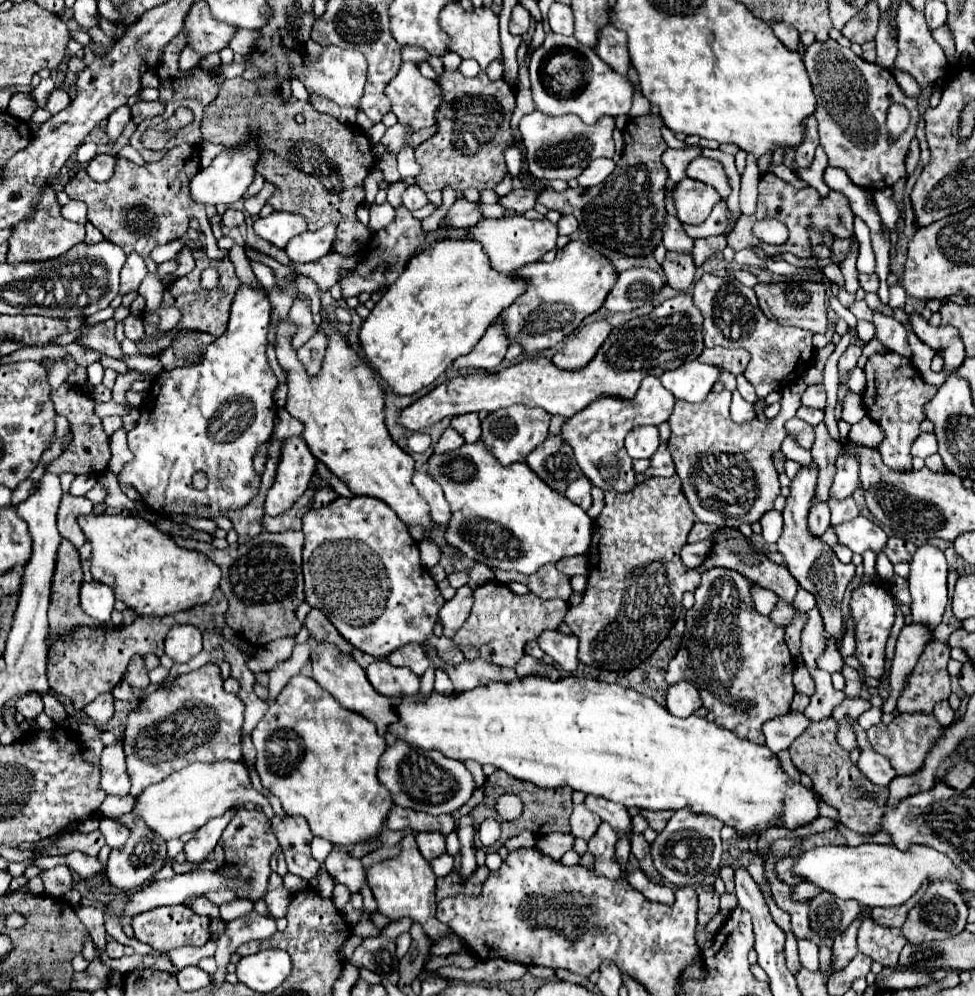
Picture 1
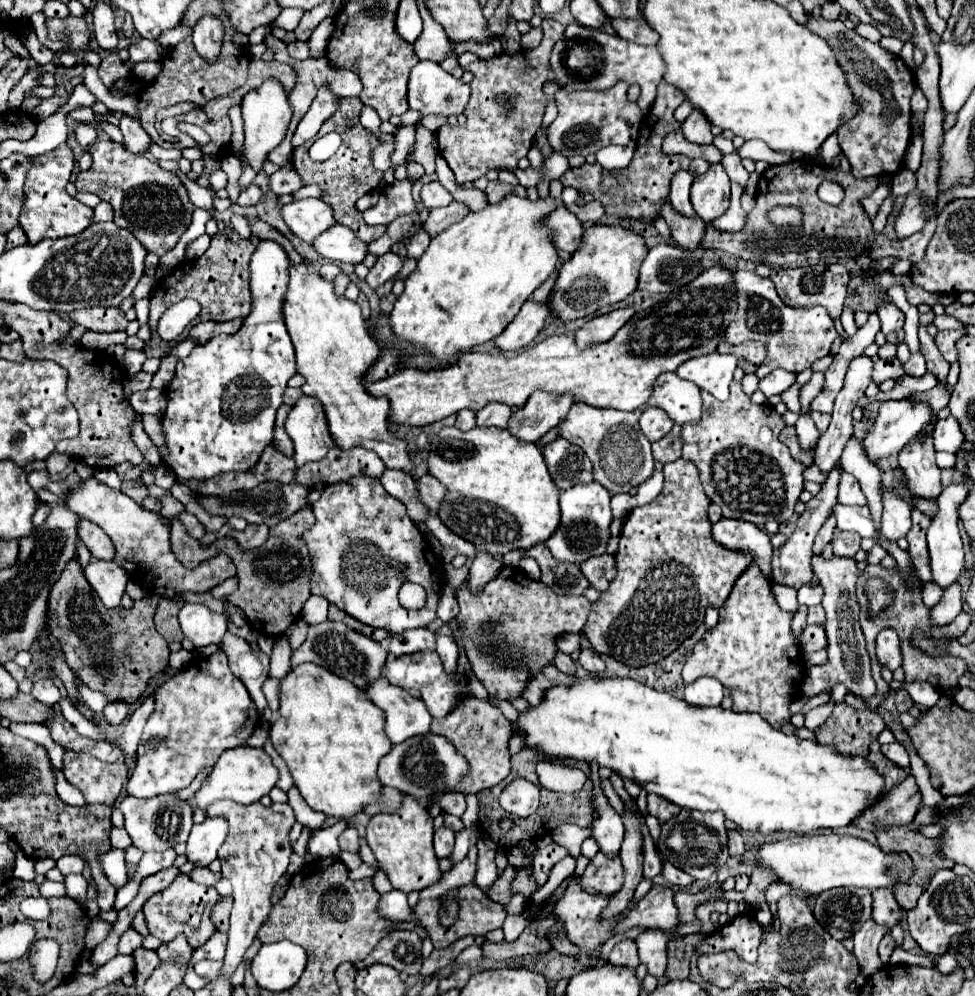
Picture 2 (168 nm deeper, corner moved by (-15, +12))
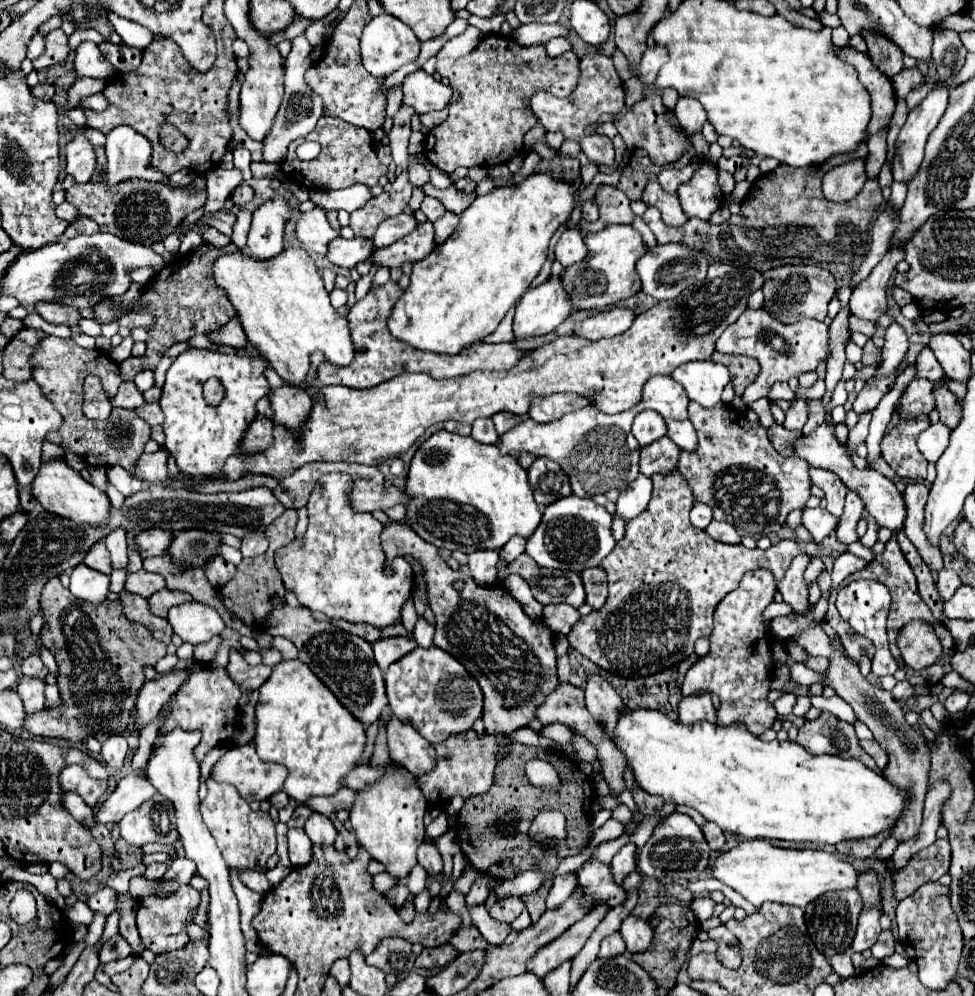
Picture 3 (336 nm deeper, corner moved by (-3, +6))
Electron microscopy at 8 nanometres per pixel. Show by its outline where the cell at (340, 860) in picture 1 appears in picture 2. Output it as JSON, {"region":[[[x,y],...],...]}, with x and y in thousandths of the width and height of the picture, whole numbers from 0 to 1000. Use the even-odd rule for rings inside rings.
{"region":[[[357,830],[349,838],[349,852],[357,856],[369,856],[369,846],[367,846],[367,834],[363,830]]]}

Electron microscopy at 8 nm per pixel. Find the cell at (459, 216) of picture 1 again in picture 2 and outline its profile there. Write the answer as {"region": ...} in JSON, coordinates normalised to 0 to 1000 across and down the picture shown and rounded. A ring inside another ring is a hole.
{"region":[[[464,202],[459,208],[443,210],[439,222],[435,224],[435,230],[445,238],[451,232],[455,232],[457,228],[470,224],[478,214],[482,214],[482,210],[476,210],[476,206],[472,206],[472,202]]]}

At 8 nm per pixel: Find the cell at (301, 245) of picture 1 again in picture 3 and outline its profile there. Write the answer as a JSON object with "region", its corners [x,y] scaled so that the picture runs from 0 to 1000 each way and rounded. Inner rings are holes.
{"region":[[[347,238],[336,248],[336,260],[347,268],[361,270],[361,268],[365,268],[365,264],[375,262],[382,256],[382,252],[384,252],[382,240],[373,240],[373,238],[353,240],[353,238]]]}

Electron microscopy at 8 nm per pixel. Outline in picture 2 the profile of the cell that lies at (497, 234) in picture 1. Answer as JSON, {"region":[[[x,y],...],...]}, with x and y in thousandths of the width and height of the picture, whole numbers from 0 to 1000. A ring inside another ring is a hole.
{"region":[[[572,206],[570,212],[562,216],[560,222],[556,222],[566,232],[566,244],[570,250],[576,250],[581,254],[589,254],[597,240],[597,224],[593,218],[581,210],[581,206]]]}

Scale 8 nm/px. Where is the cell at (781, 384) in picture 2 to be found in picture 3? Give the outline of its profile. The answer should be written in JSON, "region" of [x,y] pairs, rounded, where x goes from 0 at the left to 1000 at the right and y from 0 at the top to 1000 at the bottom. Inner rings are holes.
{"region":[[[796,385],[796,387],[792,387],[792,391],[790,391],[790,395],[788,395],[788,401],[806,401],[806,403],[816,403],[814,393],[808,389],[808,385]]]}

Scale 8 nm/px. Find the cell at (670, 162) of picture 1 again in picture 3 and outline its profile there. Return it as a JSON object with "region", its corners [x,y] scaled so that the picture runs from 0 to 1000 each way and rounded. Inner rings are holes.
{"region":[[[697,97],[691,107],[691,115],[706,134],[718,132],[720,126],[724,123],[724,111],[722,107],[718,107],[718,103],[714,103],[714,99]]]}

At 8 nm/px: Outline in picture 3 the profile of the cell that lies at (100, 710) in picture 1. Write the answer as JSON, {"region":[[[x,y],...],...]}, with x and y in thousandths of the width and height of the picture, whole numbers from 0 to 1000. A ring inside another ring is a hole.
{"region":[[[117,738],[117,740],[111,740],[107,746],[105,746],[105,756],[103,756],[103,762],[113,768],[117,774],[123,774],[125,768],[127,768],[127,760],[129,760],[129,754],[131,754],[131,746],[125,738]]]}

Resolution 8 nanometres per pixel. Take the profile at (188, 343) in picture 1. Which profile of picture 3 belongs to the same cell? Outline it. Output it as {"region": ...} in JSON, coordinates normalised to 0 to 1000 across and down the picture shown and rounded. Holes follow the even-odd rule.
{"region":[[[240,318],[238,322],[234,322],[230,328],[226,328],[226,332],[215,334],[215,340],[228,346],[236,346],[236,348],[252,348],[254,340],[252,334],[248,332],[246,322]]]}

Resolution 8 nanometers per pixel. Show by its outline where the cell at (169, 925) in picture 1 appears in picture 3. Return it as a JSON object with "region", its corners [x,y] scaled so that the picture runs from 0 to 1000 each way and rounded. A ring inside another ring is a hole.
{"region":[[[195,889],[185,891],[178,899],[170,901],[170,903],[158,903],[158,901],[146,903],[144,911],[139,915],[139,925],[142,925],[142,935],[144,935],[148,951],[158,955],[160,959],[187,953],[195,945],[191,931],[197,927],[203,907],[205,907],[205,897]]]}

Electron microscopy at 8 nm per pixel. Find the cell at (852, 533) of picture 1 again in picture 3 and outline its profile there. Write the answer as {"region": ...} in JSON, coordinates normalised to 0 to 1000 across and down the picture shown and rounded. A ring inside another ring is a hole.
{"region":[[[825,509],[823,511],[823,527],[833,535],[837,545],[841,545],[857,529],[857,525],[859,525],[859,521],[843,509],[837,509],[837,511]]]}

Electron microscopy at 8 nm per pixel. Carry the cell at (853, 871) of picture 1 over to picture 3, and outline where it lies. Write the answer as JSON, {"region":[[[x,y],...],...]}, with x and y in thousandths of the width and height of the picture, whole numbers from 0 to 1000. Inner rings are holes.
{"region":[[[777,842],[761,844],[759,848],[738,856],[730,866],[730,879],[738,887],[759,897],[775,913],[782,911],[782,907],[786,905],[816,909],[825,913],[843,897],[878,891],[880,883],[880,874],[870,864],[849,854],[798,852],[788,844],[777,844]]]}

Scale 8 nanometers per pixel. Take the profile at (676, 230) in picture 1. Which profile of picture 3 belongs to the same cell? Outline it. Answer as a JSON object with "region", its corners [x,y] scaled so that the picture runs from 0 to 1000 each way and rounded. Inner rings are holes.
{"region":[[[706,164],[702,170],[685,170],[685,172],[677,172],[675,182],[677,186],[685,192],[685,194],[693,194],[695,186],[704,184],[712,174],[712,168]]]}

